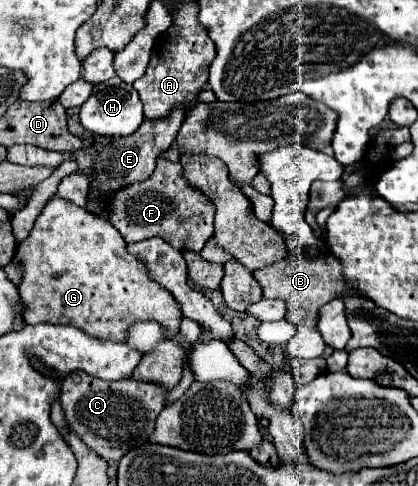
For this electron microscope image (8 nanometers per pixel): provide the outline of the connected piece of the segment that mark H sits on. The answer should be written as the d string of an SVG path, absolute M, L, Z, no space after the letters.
M113 77L107 83L101 83L95 87L91 97L81 105L81 125L99 137L125 137L137 131L137 127L143 123L143 105L133 89L133 85L123 83L119 77Z

